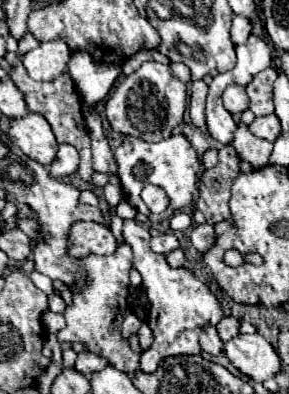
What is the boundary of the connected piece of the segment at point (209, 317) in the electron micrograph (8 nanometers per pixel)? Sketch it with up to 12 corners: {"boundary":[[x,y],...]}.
{"boundary":[[123,221],[133,269],[151,301],[153,345],[139,369],[199,353],[217,297],[185,267],[149,249],[149,231]]}

